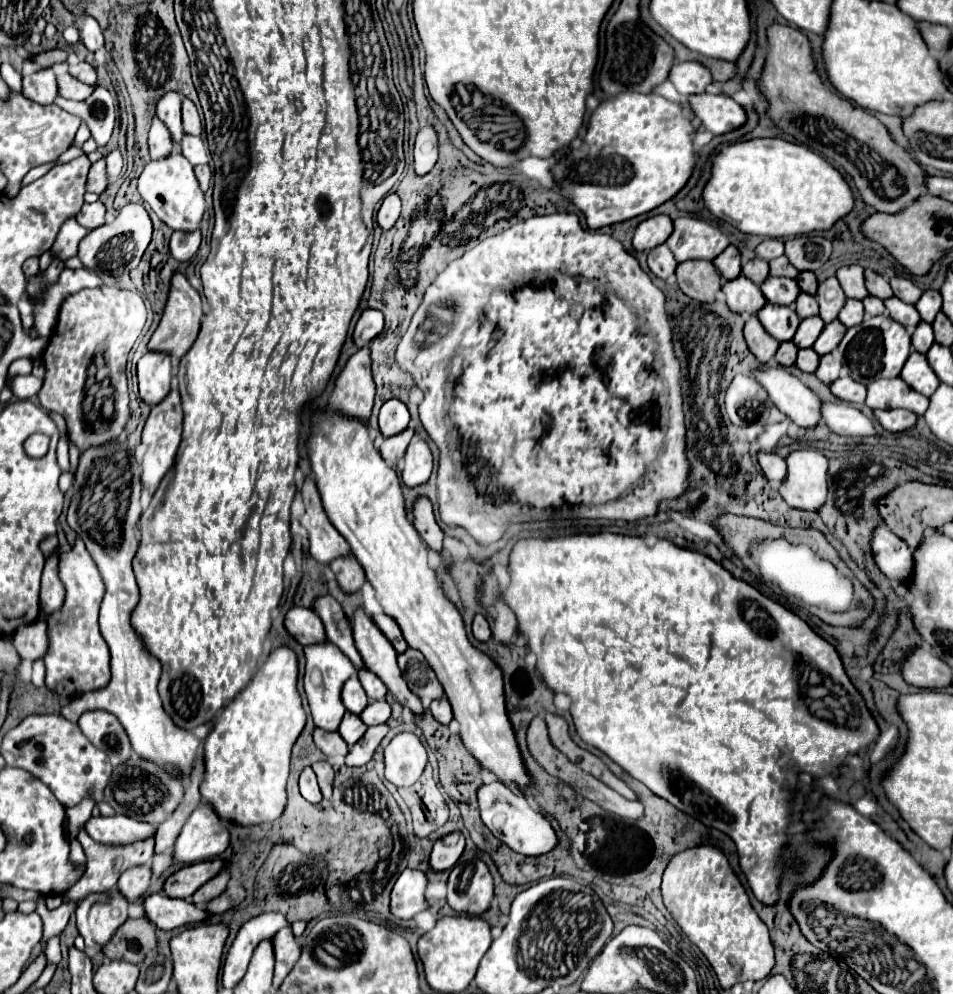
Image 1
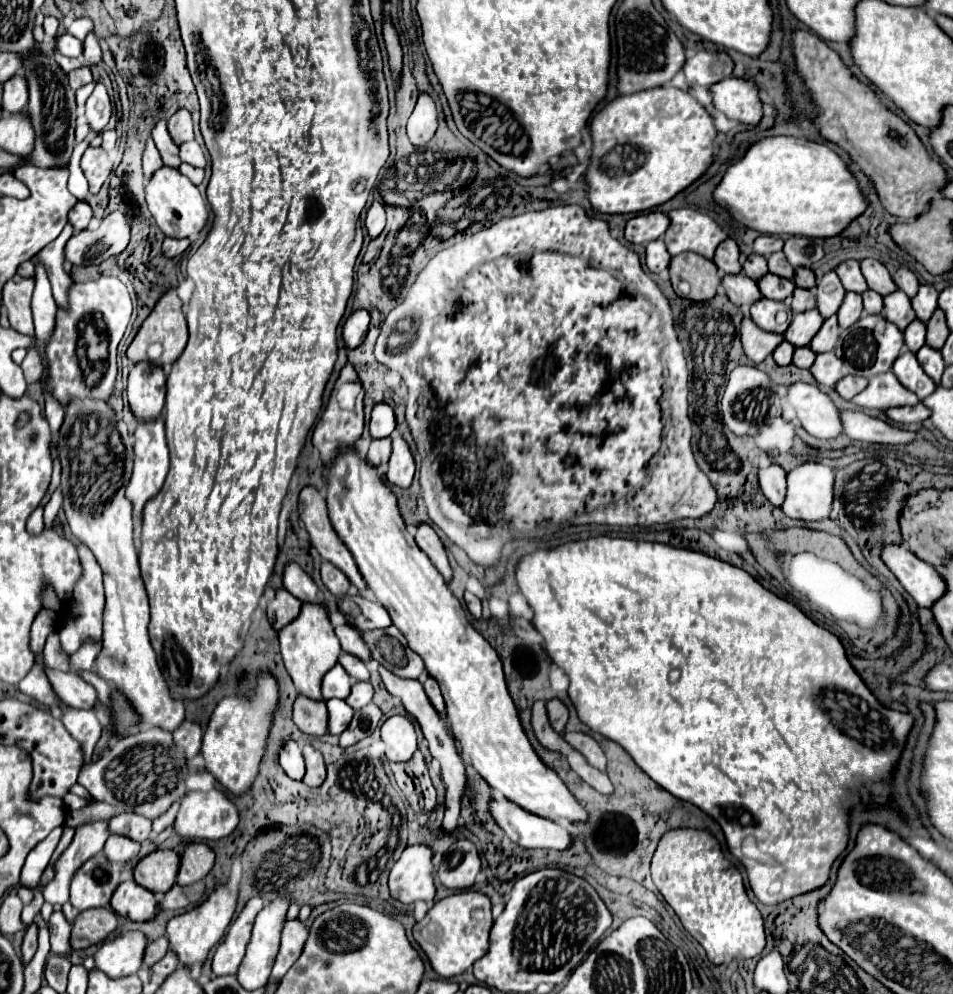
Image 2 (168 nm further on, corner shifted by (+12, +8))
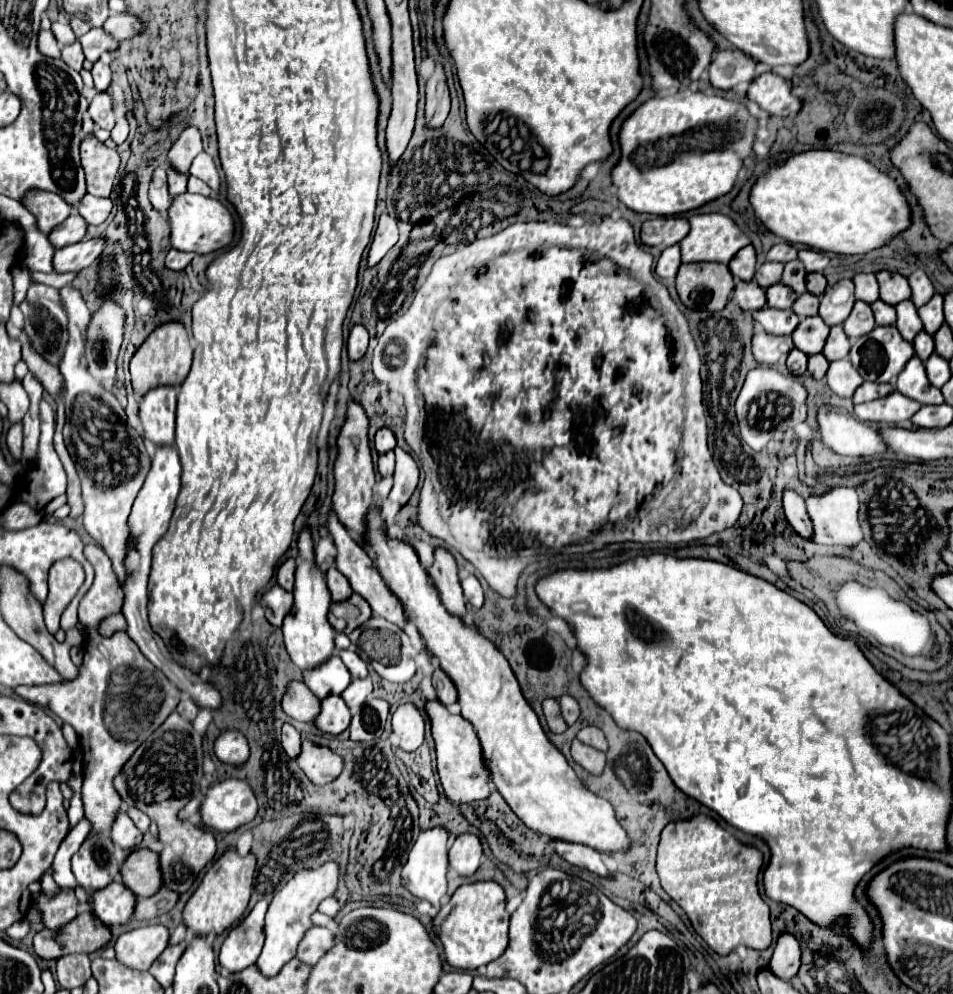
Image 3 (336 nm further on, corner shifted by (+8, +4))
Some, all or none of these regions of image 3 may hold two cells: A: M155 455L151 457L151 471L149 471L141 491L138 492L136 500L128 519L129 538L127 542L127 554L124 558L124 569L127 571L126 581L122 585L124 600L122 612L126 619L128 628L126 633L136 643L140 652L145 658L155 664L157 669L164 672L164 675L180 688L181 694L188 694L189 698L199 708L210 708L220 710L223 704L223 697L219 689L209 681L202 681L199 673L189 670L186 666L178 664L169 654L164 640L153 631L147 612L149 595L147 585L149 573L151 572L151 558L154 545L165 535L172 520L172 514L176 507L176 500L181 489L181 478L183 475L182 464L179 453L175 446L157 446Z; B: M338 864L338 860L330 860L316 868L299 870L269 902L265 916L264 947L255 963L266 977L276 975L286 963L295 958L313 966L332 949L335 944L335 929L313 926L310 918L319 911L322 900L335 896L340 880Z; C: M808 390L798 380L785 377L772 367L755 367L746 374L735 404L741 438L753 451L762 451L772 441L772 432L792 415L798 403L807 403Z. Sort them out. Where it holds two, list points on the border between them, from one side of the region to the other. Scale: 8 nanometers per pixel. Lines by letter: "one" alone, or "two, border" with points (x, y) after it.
A: one
B: two, border (312, 925), (300, 940), (296, 950), (296, 957)
C: one

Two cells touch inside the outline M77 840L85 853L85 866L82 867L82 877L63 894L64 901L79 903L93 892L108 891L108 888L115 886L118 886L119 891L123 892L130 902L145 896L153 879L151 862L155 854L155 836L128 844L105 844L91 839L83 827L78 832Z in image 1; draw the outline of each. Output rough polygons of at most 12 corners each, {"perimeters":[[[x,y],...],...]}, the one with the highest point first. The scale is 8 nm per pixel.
{"perimeters":[[[155,836],[128,844],[77,840],[85,853],[82,877],[63,894],[79,903],[117,886],[122,872],[151,864]],[[151,864],[121,873],[117,886],[130,902],[143,898],[153,879]]]}

